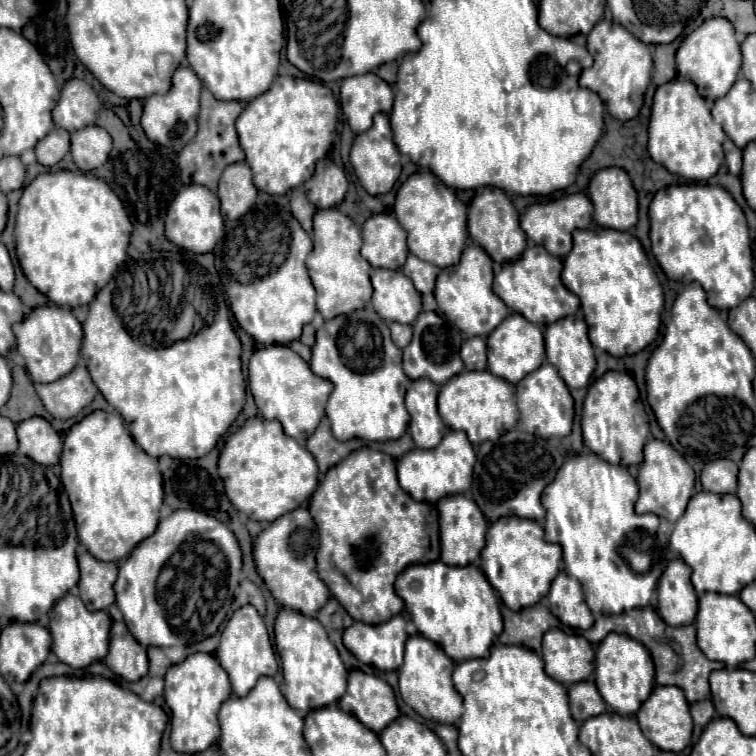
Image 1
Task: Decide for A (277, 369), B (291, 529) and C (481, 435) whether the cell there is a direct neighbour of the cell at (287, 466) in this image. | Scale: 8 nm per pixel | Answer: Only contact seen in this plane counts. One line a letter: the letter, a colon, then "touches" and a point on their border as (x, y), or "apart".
A: touches (282, 427)
B: touches (285, 513)
C: apart

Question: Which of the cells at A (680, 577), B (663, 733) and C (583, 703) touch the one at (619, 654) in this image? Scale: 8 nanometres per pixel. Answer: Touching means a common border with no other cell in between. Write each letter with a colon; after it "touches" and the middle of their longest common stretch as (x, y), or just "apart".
A: apart
B: touches (645, 699)
C: touches (599, 693)

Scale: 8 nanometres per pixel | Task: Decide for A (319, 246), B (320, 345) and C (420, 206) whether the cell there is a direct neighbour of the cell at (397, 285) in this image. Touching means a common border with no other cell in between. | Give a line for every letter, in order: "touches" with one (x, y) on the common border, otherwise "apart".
A: touches (371, 287)
B: touches (378, 314)
C: apart

